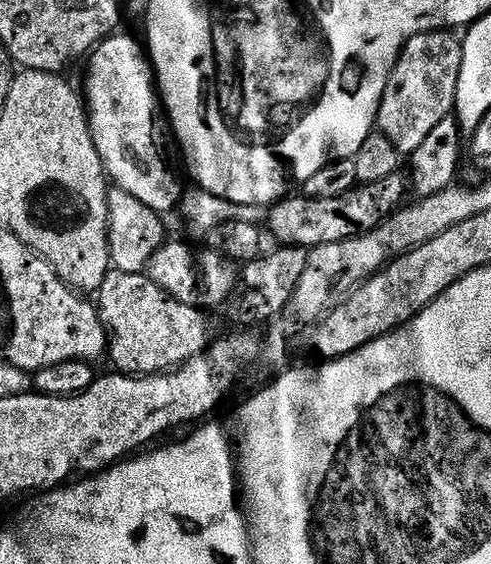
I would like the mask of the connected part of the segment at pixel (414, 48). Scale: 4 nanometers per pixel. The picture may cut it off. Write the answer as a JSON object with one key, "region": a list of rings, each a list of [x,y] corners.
{"region":[[[433,32],[409,38],[384,88],[378,109],[377,133],[383,134],[399,155],[411,156],[428,139],[440,120],[455,113],[462,48],[450,32]]]}

